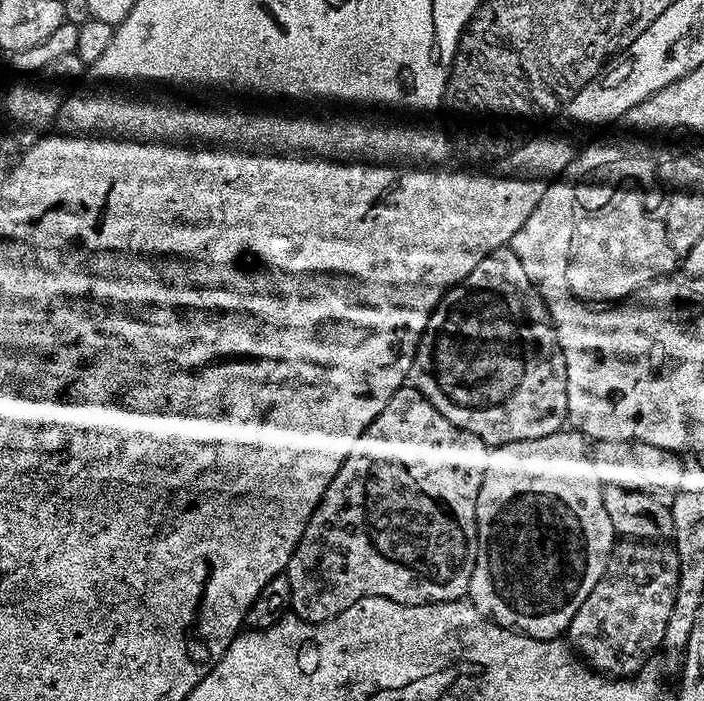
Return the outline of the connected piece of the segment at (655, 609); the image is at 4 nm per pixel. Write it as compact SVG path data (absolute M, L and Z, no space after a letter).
M621 539L612 546L598 586L578 606L566 633L567 643L589 668L613 678L631 678L645 671L644 663L663 645L677 590L678 554L671 543Z

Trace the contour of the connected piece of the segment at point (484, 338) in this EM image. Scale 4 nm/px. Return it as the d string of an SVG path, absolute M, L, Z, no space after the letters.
M505 246L486 254L486 258L438 302L416 347L410 384L428 399L442 418L462 430L470 430L470 434L482 438L489 449L510 442L526 442L530 438L546 438L546 434L561 431L568 424L564 355L558 346L546 302L534 282L530 282L512 247Z

